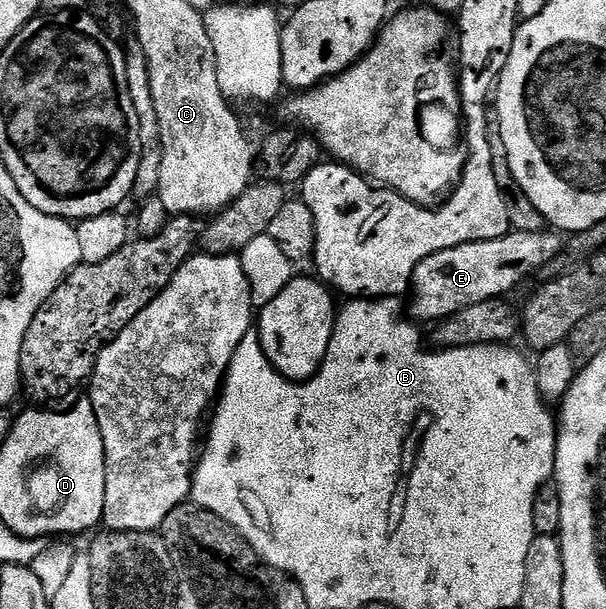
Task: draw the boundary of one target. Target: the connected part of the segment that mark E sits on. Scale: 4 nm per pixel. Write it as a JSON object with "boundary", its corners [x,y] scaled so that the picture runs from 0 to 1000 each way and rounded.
{"boundary":[[[898,378],[893,381],[837,381],[827,391],[812,394],[789,394],[761,404],[748,404],[741,411],[721,411],[721,417],[708,417],[701,430],[685,438],[685,448],[678,458],[675,488],[675,519],[680,527],[723,529],[736,519],[754,516],[754,509],[767,509],[767,502],[787,502],[787,496],[820,493],[835,488],[861,460],[875,456],[881,447],[894,448],[903,435],[924,425],[932,407],[932,394],[921,379]]]}

